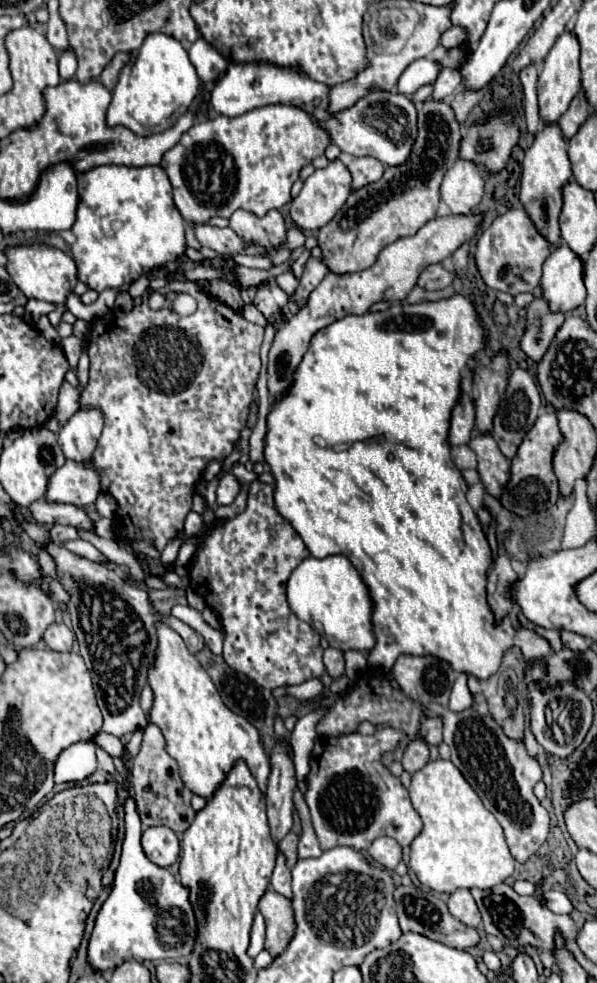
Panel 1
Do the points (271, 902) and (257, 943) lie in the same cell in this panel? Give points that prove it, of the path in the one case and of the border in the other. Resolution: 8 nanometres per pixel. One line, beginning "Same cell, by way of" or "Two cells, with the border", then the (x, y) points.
Two cells, with the border (259, 912), (263, 914), (266, 924), (265, 950)

